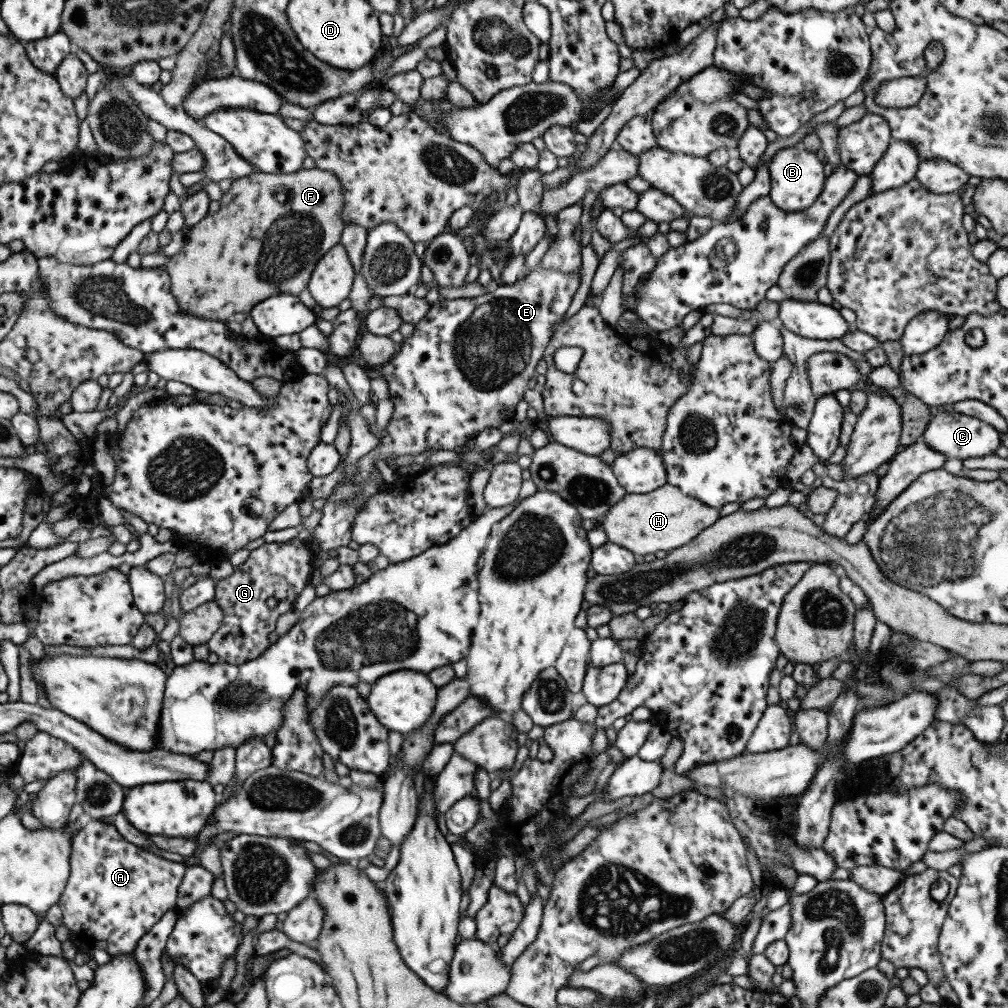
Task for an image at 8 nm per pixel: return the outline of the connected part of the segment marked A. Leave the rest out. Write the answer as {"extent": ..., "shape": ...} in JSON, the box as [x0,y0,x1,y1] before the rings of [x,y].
{"extent":[58,819,186,956],"shape":[[[92,819],[82,829],[78,829],[75,832],[74,839],[72,839],[72,852],[70,855],[70,877],[68,877],[68,883],[64,889],[62,897],[58,900],[58,904],[62,909],[63,924],[71,931],[70,940],[76,944],[86,941],[92,946],[94,950],[105,950],[110,956],[115,955],[130,955],[135,949],[136,945],[140,941],[140,938],[168,912],[177,906],[178,887],[182,883],[186,865],[184,863],[171,861],[158,856],[146,848],[139,847],[138,845],[128,842],[117,830],[114,824],[111,822],[102,822],[98,819]]]}

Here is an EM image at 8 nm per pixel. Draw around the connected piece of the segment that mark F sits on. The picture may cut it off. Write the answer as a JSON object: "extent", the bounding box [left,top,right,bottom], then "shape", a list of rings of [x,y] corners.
{"extent":[164,168,345,323],"shape":[[[320,168],[303,169],[288,174],[270,174],[262,172],[254,172],[248,174],[244,178],[233,180],[232,186],[223,192],[220,201],[219,210],[202,218],[198,224],[189,229],[186,242],[180,252],[171,257],[172,262],[168,260],[164,266],[164,270],[168,272],[171,282],[171,292],[174,300],[178,302],[178,306],[187,314],[200,316],[202,320],[220,320],[223,323],[231,322],[233,314],[236,312],[249,313],[256,304],[270,298],[274,295],[293,294],[299,295],[302,290],[307,288],[312,271],[316,264],[323,258],[324,254],[332,247],[341,242],[341,236],[345,227],[343,210],[344,210],[344,190],[340,179],[330,171],[320,170]]]}

